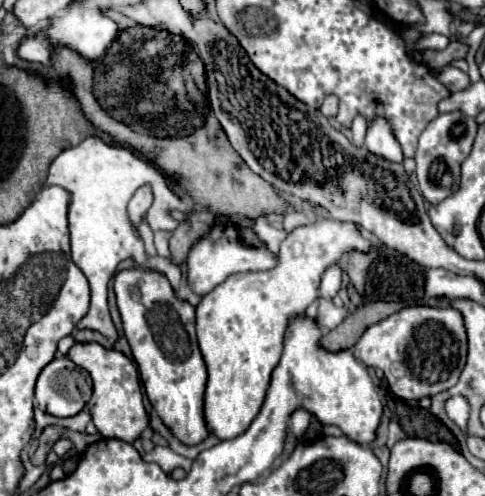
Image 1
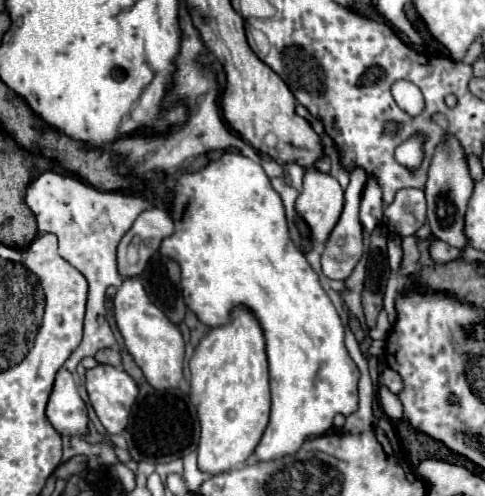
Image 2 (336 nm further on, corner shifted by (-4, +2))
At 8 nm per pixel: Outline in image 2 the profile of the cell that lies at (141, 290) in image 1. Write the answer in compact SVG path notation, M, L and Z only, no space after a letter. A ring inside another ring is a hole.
M124 279L124 283L118 287L114 295L114 315L118 329L124 337L126 349L134 357L136 365L142 369L146 381L158 389L178 389L184 379L184 353L186 343L180 327L172 323L146 295L142 283L138 279Z

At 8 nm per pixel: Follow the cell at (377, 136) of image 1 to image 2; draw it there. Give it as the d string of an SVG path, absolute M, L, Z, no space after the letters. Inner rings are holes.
M368 177L368 185L364 189L362 195L362 203L360 203L360 223L364 229L372 231L380 221L382 221L382 189L376 181L376 177Z

